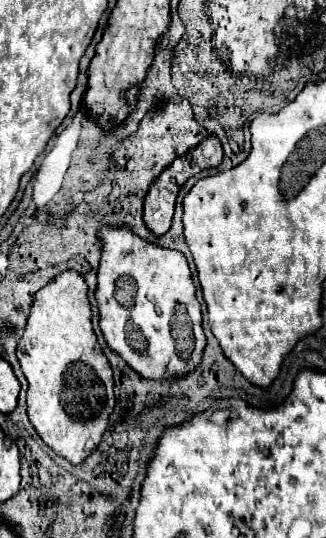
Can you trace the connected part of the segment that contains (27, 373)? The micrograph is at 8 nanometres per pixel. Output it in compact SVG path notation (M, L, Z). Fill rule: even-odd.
M64 271L44 285L30 307L30 315L24 327L24 335L18 343L16 355L24 377L28 379L28 419L38 431L40 439L56 453L66 457L72 465L80 465L100 443L108 415L114 409L114 379L110 363L94 335L90 321L90 303L86 297L84 277L76 271Z

